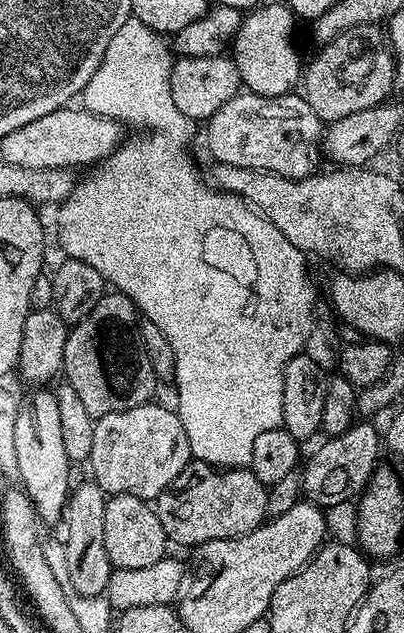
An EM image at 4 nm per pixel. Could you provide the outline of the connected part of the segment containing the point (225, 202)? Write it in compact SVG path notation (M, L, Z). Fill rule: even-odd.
M129 18L126 25L122 25L122 29L118 29L118 33L114 33L114 41L110 41L110 45L106 45L106 53L102 57L102 61L98 65L98 69L94 73L94 77L90 77L90 81L85 85L82 92L82 103L87 110L92 111L96 115L101 115L107 119L116 119L122 125L128 123L132 127L145 127L146 130L152 131L149 135L140 135L137 139L132 139L121 142L116 150L103 160L84 180L77 182L73 186L72 192L69 193L67 199L59 204L58 211L60 216L56 219L56 231L60 234L60 247L65 252L63 253L70 259L84 259L86 265L94 265L94 269L98 269L98 273L102 273L105 284L109 288L117 291L122 291L124 294L130 296L133 303L136 304L136 310L141 316L150 321L154 321L154 325L158 325L158 329L162 329L162 333L166 333L166 341L170 341L170 349L174 349L174 361L176 362L176 374L174 376L174 384L176 383L176 403L174 402L174 410L179 415L182 421L182 429L186 429L186 437L190 441L190 449L192 450L192 459L201 463L210 463L214 467L221 469L244 469L250 464L250 453L254 449L254 441L258 437L258 433L266 433L266 429L274 429L281 426L284 422L282 417L282 389L284 388L284 366L291 361L294 356L301 354L305 350L305 343L308 335L311 333L312 327L312 307L318 298L317 292L312 292L312 283L308 280L308 263L306 260L305 252L300 251L294 245L290 245L290 241L286 241L286 237L282 237L282 233L278 233L278 229L274 229L274 225L270 225L270 221L265 219L255 207L244 202L239 195L229 195L228 192L217 189L215 186L206 184L200 180L200 175L196 172L196 167L192 164L192 155L187 151L187 147L192 143L192 127L194 127L193 120L186 118L182 113L182 109L178 109L178 105L174 105L174 97L170 97L170 71L174 62L173 52L170 50L170 43L161 32L150 29L146 25L142 25L137 19Z

